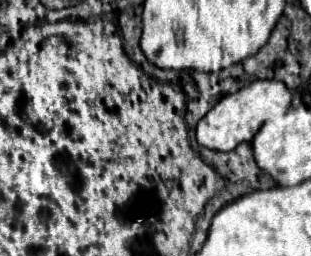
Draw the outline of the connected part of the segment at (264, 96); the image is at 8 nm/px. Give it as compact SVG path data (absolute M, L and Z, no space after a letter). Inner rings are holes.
M264 79L254 81L248 87L222 97L198 123L196 127L196 139L202 147L208 147L212 151L232 151L240 143L250 143L252 137L258 133L258 129L268 121L270 117L284 115L290 107L292 91L276 79Z

